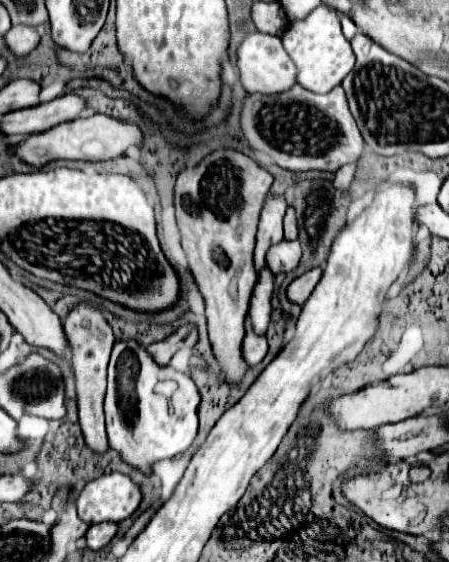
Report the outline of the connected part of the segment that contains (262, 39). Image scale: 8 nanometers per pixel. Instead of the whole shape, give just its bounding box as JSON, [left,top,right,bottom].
[238,33,296,95]

